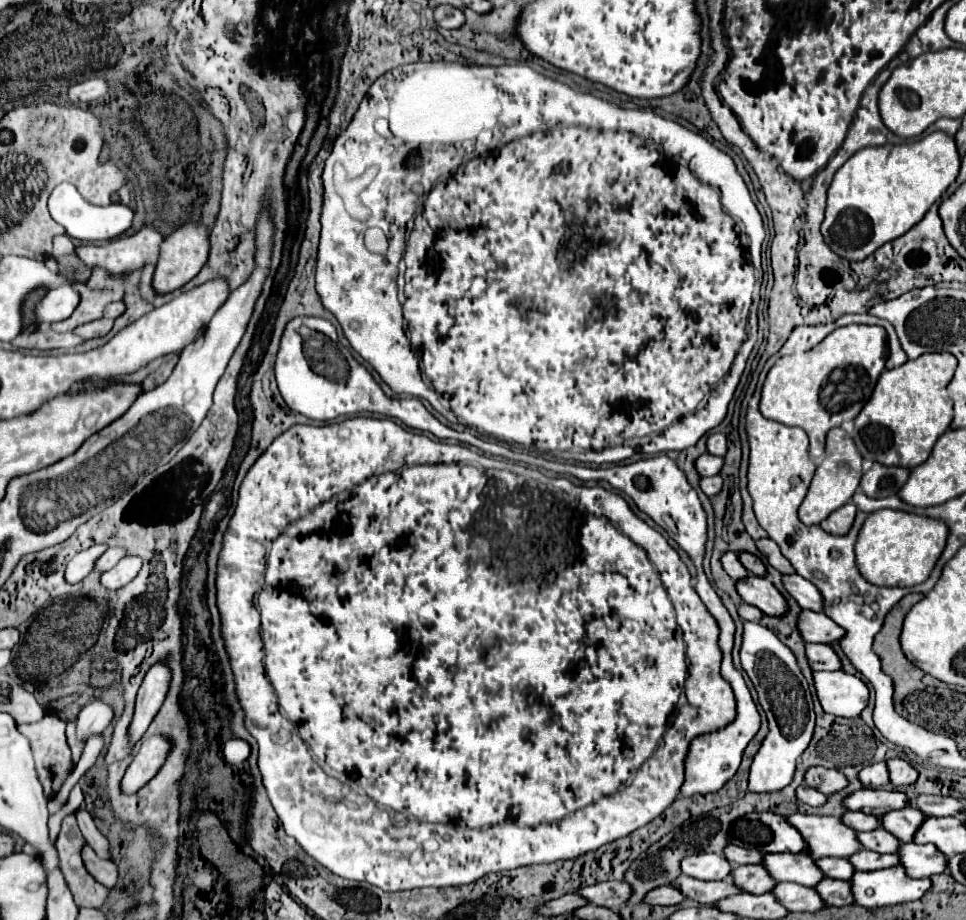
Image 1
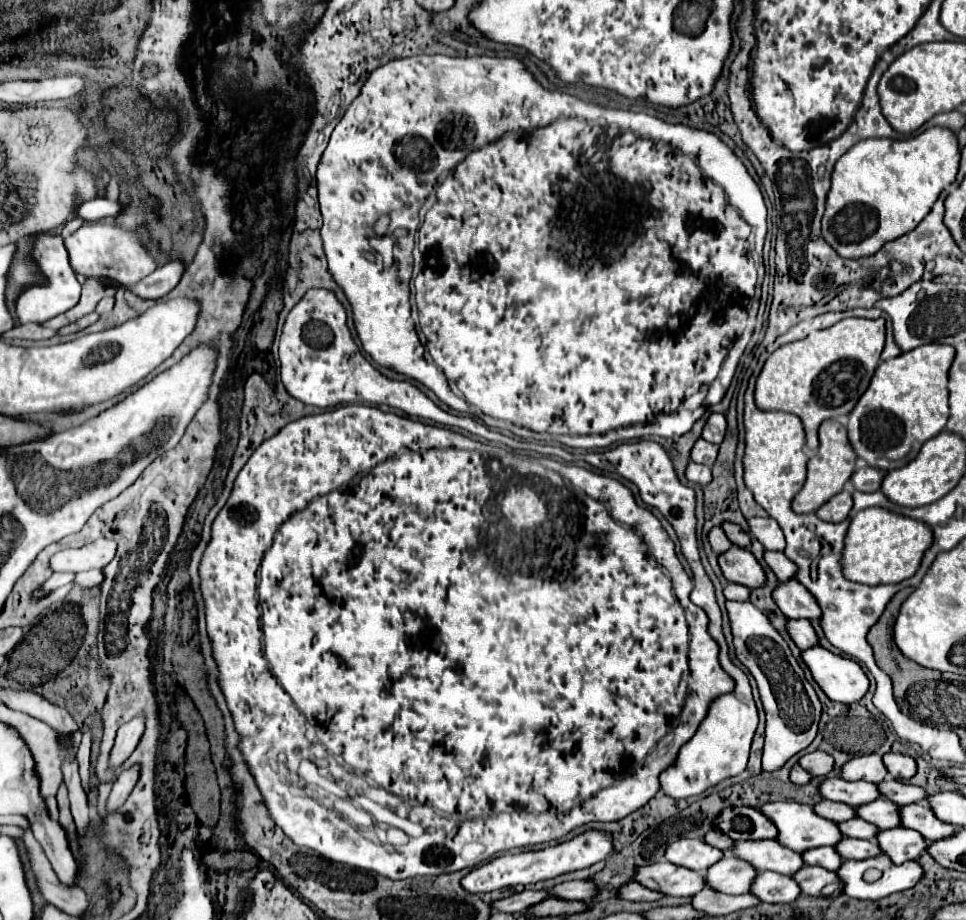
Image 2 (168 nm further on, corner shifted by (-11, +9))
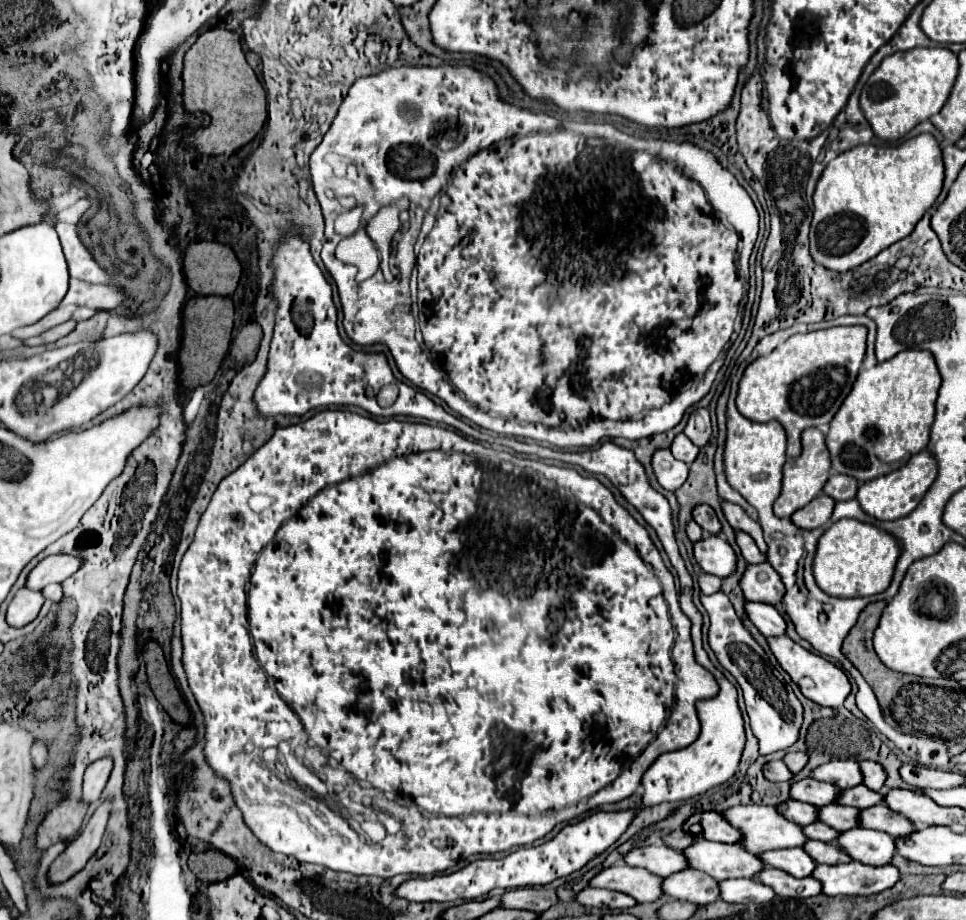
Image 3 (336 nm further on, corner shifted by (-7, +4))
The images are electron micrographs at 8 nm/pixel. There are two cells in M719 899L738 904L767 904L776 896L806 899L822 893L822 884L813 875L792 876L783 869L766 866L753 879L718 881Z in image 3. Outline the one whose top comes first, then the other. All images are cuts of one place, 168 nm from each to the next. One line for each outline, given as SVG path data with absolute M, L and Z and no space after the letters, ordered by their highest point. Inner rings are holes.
M771 866L757 872L754 879L770 886L776 896L781 898L806 899L822 893L822 884L813 875L799 878Z
M726 879L718 881L719 899L738 904L767 904L776 894L770 886L753 879Z

